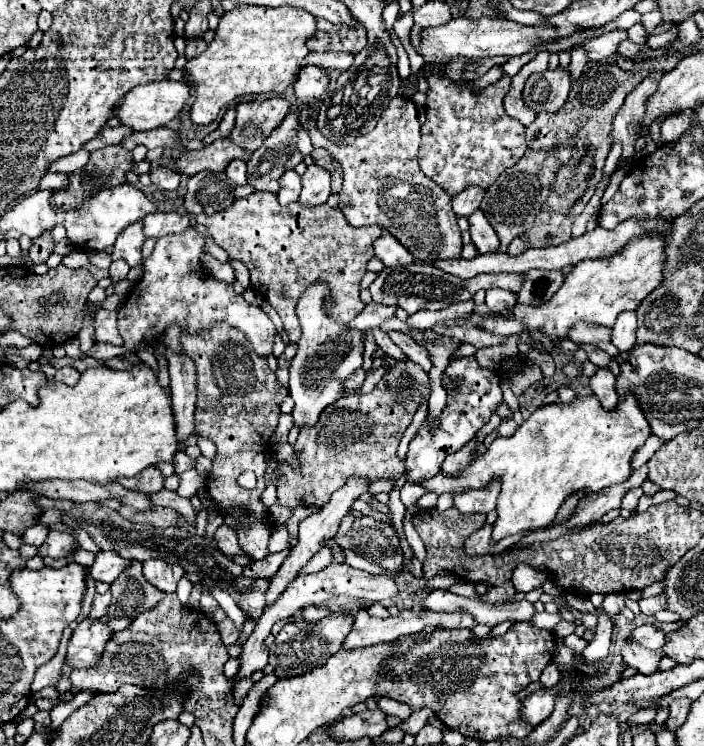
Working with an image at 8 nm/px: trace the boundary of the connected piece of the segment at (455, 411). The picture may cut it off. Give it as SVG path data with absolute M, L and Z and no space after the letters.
M474 356L452 360L446 366L444 374L460 384L460 392L448 394L448 404L442 410L438 422L432 424L432 430L428 428L428 422L424 422L416 438L410 442L410 450L406 454L406 482L408 484L420 484L436 476L440 472L444 458L460 450L466 442L470 442L474 434L490 420L490 416L494 414L494 408L502 402L502 392L498 386L498 380L500 380L498 372L480 368Z

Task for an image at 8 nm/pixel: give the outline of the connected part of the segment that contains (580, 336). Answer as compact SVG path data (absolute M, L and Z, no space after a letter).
M580 322L578 326L574 326L574 330L570 330L570 340L578 344L594 344L604 352L608 352L610 356L620 354L620 350L612 344L610 332L606 326L590 326L586 322Z

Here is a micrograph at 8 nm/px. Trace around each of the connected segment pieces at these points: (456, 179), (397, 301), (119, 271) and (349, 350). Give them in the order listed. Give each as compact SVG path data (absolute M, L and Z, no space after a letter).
M438 72L430 76L426 124L422 126L418 162L420 170L432 178L446 194L460 194L472 184L486 190L528 150L524 140L524 126L510 118L502 106L511 81L510 76L503 75L486 90L472 92L460 82L442 78Z
M412 262L410 266L396 266L396 268L384 268L378 278L370 284L372 300L386 306L398 306L404 308L408 314L414 314L418 310L442 310L450 304L470 300L480 288L506 288L512 292L518 292L522 286L522 276L518 274L478 274L474 278L458 278L452 274L446 274L444 270L428 264L428 262Z
M116 260L116 262L112 262L112 266L110 266L110 278L112 278L112 282L124 280L124 278L128 276L128 272L130 272L130 266L128 266L124 260Z
M316 282L302 294L298 302L298 318L302 326L302 338L298 340L298 354L290 362L290 396L294 398L294 424L302 428L310 428L318 422L318 416L322 414L324 406L336 402L342 396L342 378L350 376L356 368L362 366L362 332L348 330L344 324L332 322L324 310L324 298L330 294L322 282Z

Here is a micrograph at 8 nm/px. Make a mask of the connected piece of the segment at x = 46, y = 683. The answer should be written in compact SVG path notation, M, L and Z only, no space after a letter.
M69 627L63 631L57 654L36 671L34 680L30 686L32 693L46 687L53 687L61 678L62 667L72 632L73 631Z

